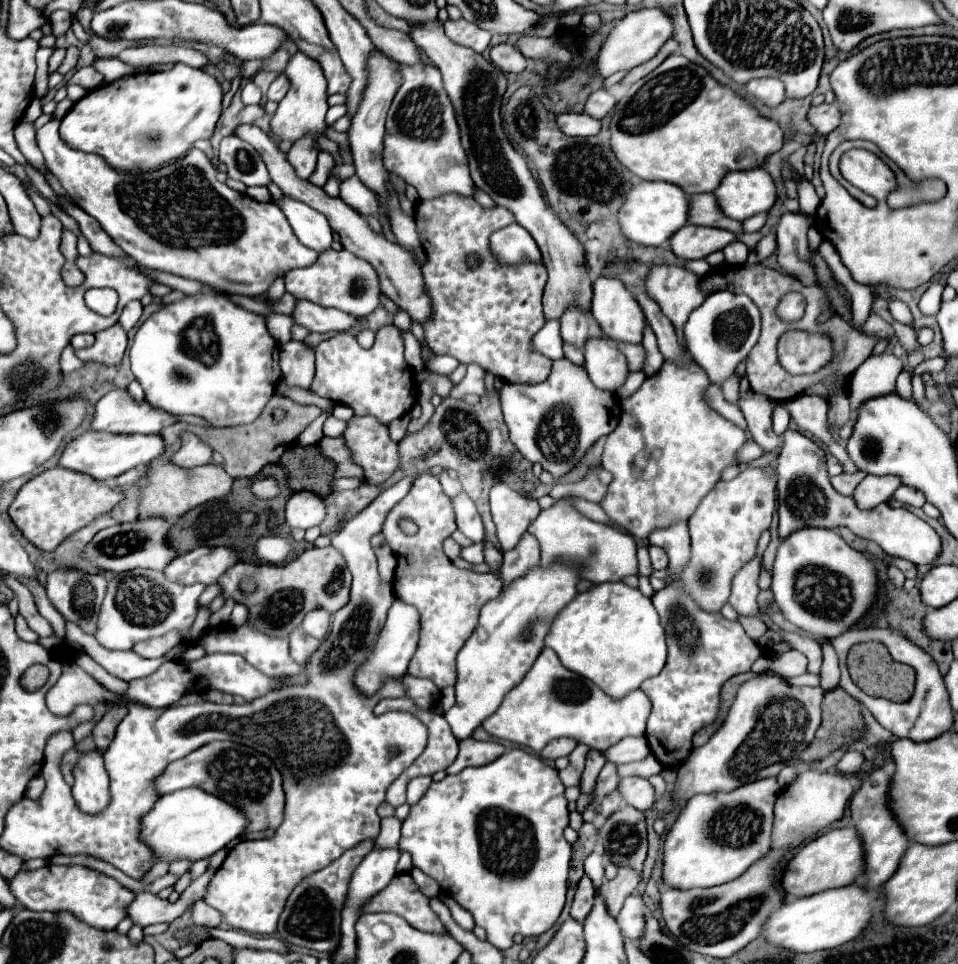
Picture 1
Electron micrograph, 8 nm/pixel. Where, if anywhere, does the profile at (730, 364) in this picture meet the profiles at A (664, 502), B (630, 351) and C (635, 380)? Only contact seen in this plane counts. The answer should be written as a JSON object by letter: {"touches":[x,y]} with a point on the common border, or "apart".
{"A":{"touches":[703,368]},"B":"apart","C":"apart"}

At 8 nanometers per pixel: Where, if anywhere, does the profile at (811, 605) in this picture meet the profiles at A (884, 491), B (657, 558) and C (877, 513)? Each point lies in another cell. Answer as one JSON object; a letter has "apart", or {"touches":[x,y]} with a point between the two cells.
{"A":"apart","B":"apart","C":{"touches":[808,527]}}

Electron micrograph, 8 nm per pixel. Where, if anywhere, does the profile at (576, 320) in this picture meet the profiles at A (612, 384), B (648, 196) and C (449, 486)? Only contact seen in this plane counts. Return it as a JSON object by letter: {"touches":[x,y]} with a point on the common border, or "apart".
{"A":{"touches":[586,341]},"B":"apart","C":"apart"}

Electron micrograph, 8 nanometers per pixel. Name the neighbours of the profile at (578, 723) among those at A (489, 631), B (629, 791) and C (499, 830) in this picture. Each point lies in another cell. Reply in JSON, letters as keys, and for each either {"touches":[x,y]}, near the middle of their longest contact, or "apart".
{"A":{"touches":[513,687]},"B":"apart","C":{"touches":[527,749]}}

